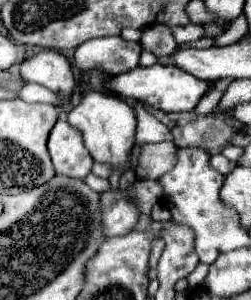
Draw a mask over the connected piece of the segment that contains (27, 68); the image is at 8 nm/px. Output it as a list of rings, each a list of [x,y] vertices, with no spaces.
[[[40,50],[36,56],[20,64],[20,74],[26,82],[36,82],[62,96],[60,106],[70,104],[76,80],[72,66],[64,54],[56,50]]]

